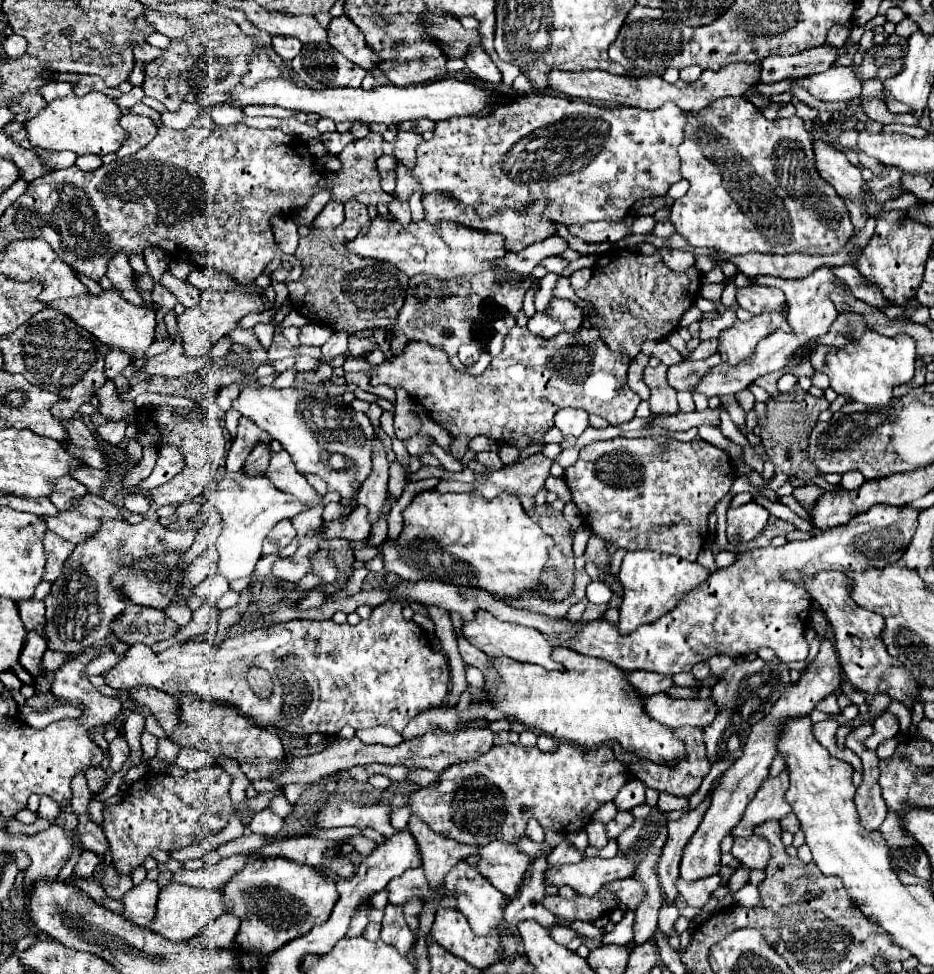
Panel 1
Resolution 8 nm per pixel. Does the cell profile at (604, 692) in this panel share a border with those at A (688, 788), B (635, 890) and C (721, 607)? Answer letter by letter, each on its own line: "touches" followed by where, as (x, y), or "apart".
A: touches (655, 761)
B: apart
C: touches (594, 657)

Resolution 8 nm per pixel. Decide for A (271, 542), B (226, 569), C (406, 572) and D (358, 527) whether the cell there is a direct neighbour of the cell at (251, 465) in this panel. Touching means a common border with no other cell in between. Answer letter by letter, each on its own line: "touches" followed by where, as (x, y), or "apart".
A: apart
B: touches (252, 475)
C: apart
D: apart

